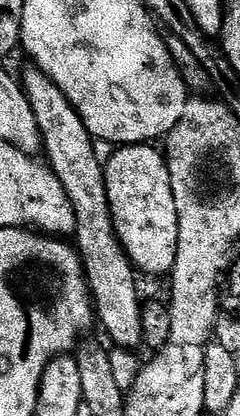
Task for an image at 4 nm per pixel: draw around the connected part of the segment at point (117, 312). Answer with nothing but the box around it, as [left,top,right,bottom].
[22,65,144,352]

